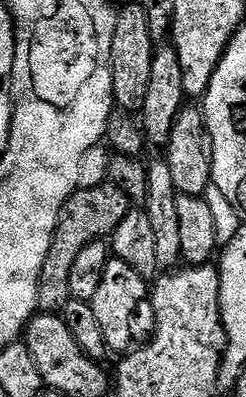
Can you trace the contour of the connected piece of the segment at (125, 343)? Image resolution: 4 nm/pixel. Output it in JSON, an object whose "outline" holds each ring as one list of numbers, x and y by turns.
{"outline":[[109,257,106,272,102,272,98,293,91,304,94,308,94,317,98,319,98,324,102,328,102,336,106,336,109,351,131,351,137,344,151,339,156,333,156,313,152,307,149,279,138,276,138,272,130,268,130,264,126,264,118,257]]}

